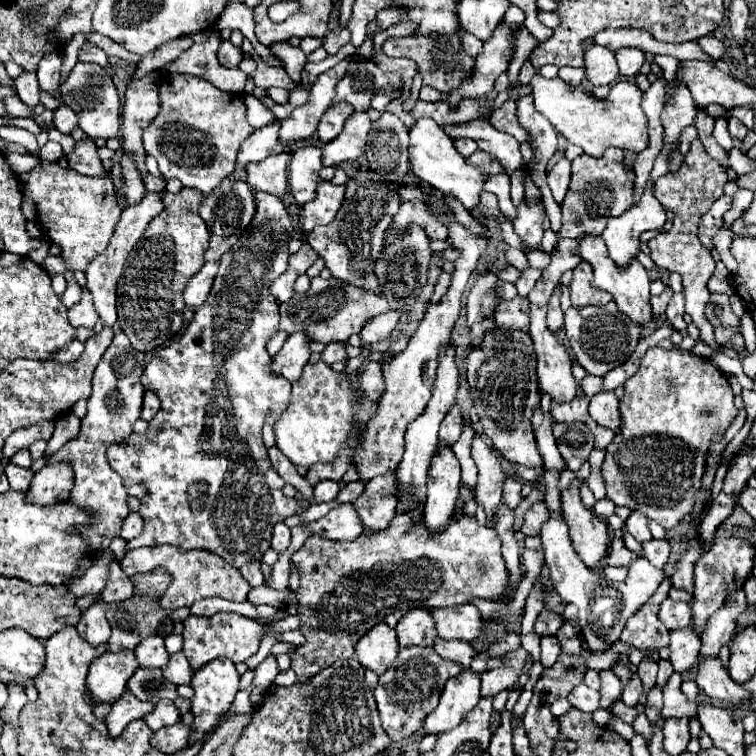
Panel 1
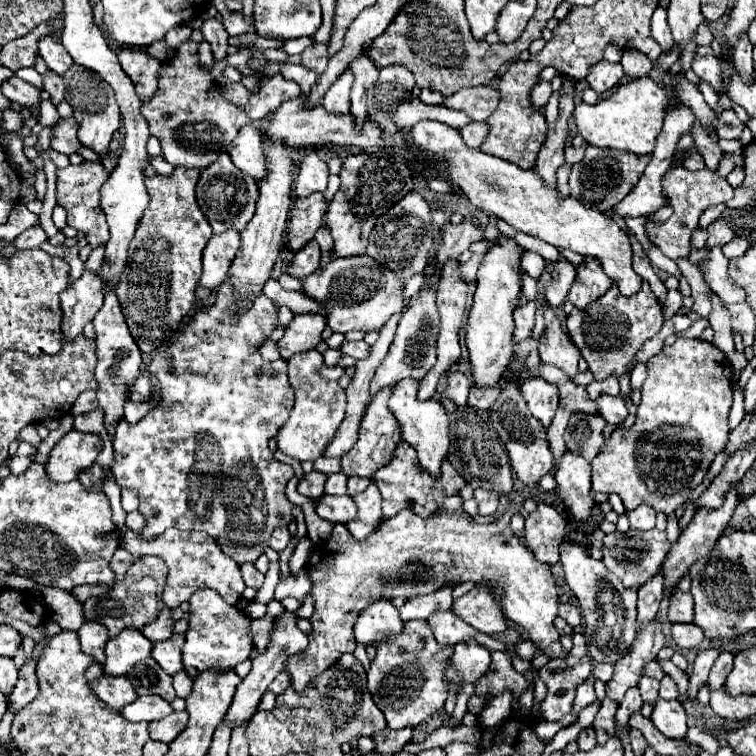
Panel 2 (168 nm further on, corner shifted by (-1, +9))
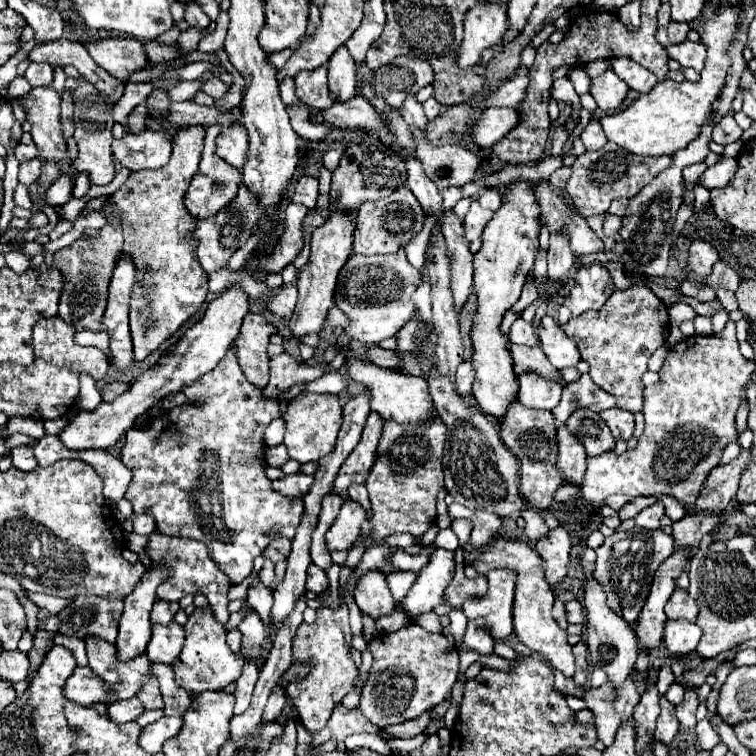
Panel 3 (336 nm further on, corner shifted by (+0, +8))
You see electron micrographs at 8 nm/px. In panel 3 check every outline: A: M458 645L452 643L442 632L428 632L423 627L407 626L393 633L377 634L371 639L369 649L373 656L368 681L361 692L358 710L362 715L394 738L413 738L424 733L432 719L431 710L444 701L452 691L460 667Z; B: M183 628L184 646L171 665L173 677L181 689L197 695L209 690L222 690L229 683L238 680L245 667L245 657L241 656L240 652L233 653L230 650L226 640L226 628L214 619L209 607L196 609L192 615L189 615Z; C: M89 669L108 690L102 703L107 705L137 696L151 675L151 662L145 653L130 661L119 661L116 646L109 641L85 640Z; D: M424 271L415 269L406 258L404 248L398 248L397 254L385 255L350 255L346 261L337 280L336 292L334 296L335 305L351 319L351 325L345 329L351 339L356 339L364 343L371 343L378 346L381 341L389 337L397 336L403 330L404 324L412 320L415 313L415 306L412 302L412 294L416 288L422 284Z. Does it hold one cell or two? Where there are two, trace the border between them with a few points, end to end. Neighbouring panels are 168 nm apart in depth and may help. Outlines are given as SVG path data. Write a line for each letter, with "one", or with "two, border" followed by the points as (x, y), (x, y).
A: two, border (430, 710), (427, 709), (410, 720), (389, 725), (383, 730)
B: one
C: one
D: one

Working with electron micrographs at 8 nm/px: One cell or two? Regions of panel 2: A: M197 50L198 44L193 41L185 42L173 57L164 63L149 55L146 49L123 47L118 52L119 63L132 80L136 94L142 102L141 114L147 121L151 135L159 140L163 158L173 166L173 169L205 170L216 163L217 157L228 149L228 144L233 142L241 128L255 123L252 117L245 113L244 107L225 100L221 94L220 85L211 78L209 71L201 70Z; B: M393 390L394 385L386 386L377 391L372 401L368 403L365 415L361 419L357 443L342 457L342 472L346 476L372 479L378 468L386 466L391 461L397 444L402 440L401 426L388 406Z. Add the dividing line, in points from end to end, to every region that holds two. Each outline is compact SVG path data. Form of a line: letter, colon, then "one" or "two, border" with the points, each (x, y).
A: two, border (162, 63), (157, 75), (156, 92), (148, 102), (142, 103)
B: one

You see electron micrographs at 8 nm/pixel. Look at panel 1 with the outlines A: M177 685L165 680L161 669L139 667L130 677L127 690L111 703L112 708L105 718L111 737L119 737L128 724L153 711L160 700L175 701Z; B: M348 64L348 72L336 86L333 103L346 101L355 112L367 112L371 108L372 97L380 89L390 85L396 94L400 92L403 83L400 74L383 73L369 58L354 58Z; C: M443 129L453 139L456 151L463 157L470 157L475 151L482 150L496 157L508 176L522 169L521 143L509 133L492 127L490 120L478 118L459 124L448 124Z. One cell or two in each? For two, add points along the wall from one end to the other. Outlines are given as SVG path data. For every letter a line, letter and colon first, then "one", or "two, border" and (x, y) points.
A: two, border (127, 690), (140, 700), (154, 704)
B: one
C: two, border (453, 140), (458, 137), (471, 138), (479, 149)

